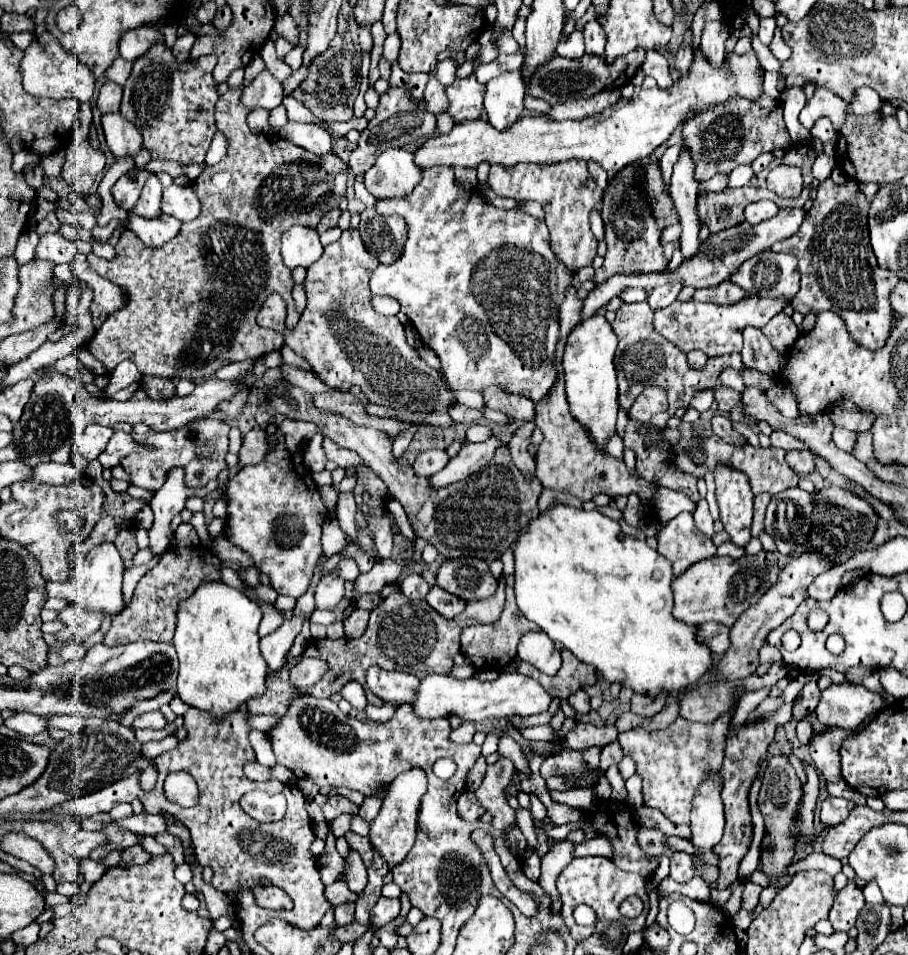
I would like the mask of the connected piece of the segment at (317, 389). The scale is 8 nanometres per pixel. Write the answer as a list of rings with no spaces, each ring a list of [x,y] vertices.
[[[282,363],[280,369],[282,369],[282,377],[284,377],[288,383],[298,385],[298,387],[310,391],[312,395],[322,393],[322,391],[332,391],[332,389],[328,389],[314,373],[308,373],[308,371],[300,369],[300,367],[292,367],[292,365],[284,365],[284,363]]]

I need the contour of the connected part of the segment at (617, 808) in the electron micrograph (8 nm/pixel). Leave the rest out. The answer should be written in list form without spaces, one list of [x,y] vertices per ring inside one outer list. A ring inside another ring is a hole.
[[[596,799],[594,805],[588,807],[588,815],[584,817],[586,819],[586,827],[584,827],[584,837],[586,841],[594,839],[594,833],[598,837],[606,837],[610,843],[612,843],[612,849],[614,849],[614,855],[612,855],[612,861],[618,869],[622,871],[630,871],[630,873],[638,873],[642,877],[650,877],[654,875],[654,871],[658,869],[658,863],[660,859],[658,857],[652,857],[652,855],[646,855],[640,845],[638,845],[638,829],[640,829],[640,823],[636,819],[636,813],[628,807],[628,805],[618,805],[618,803],[612,803],[612,801],[606,801],[606,799]]]

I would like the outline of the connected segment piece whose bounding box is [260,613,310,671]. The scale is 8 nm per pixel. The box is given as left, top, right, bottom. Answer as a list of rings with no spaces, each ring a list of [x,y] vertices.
[[[292,615],[290,619],[284,619],[284,623],[272,631],[270,635],[260,639],[260,651],[262,657],[268,663],[270,671],[278,671],[286,665],[286,653],[292,647],[292,641],[296,639],[296,635],[302,631],[304,621],[308,621],[310,615]]]

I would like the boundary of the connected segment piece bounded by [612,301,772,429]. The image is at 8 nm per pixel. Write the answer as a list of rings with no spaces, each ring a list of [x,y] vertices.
[[[646,301],[642,303],[624,303],[618,311],[616,311],[616,319],[612,323],[614,333],[618,333],[618,351],[616,351],[616,367],[618,367],[618,401],[620,407],[624,407],[626,411],[630,409],[630,403],[634,403],[634,399],[650,385],[658,385],[662,389],[666,389],[666,397],[668,397],[668,413],[660,415],[664,419],[652,419],[650,423],[654,423],[654,427],[664,429],[666,421],[674,415],[674,411],[678,407],[686,407],[692,399],[692,395],[696,391],[702,389],[710,389],[714,391],[714,399],[720,403],[720,411],[726,415],[730,413],[732,407],[736,407],[740,403],[740,393],[736,393],[730,387],[722,387],[720,383],[720,373],[724,367],[734,367],[740,371],[746,387],[750,385],[758,385],[764,391],[772,385],[772,377],[754,369],[742,369],[742,359],[740,353],[730,353],[730,355],[720,355],[720,357],[712,357],[708,359],[708,363],[704,365],[704,369],[692,369],[686,361],[686,353],[680,351],[676,345],[672,345],[670,341],[666,341],[660,333],[654,331],[652,327],[652,309]]]

